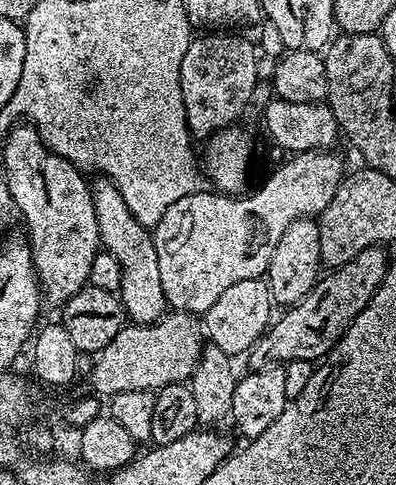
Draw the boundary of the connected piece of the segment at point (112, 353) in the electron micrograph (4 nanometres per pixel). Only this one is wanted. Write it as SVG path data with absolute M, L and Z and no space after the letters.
M169 310L155 324L126 323L110 344L93 356L92 391L112 398L124 392L153 392L168 384L188 381L202 347L203 328L196 315Z

